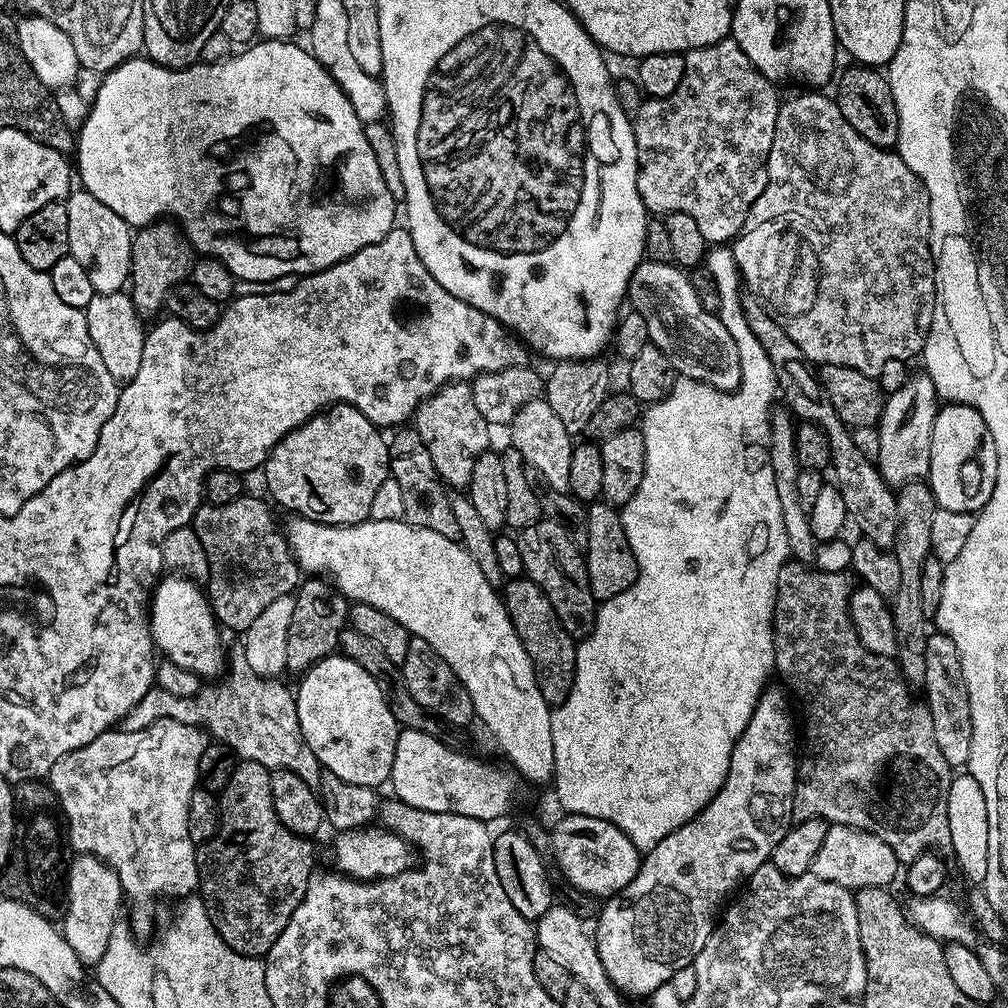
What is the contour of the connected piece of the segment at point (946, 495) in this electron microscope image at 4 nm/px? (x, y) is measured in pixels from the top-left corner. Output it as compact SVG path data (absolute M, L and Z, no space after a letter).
M945 403L943 407L941 407L938 415L934 418L934 438L930 442L930 466L928 467L928 475L926 477L926 483L928 487L932 489L937 505L946 510L962 510L963 512L971 512L973 514L983 512L986 502L990 502L990 494L994 494L994 482L996 481L997 474L998 454L994 450L994 438L990 438L990 430L982 418L982 414L978 410L974 410L965 404Z

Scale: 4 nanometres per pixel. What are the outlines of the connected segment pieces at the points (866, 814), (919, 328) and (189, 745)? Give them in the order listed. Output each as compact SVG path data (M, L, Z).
M789 562L782 566L778 574L778 586L776 587L776 605L772 615L772 641L776 651L775 671L780 672L783 687L800 703L804 711L804 736L802 732L802 744L808 747L808 769L803 769L802 775L797 779L794 790L794 802L792 803L792 819L799 822L809 820L812 817L820 817L829 825L845 824L851 828L860 828L864 832L873 832L882 842L894 850L897 860L901 865L907 866L914 858L918 858L924 852L935 850L941 857L952 856L949 823L947 822L947 795L954 777L954 770L942 758L942 750L938 750L938 741L934 738L934 718L930 718L930 710L927 703L919 699L912 700L913 689L905 680L902 670L895 659L890 656L880 656L877 652L866 650L858 638L858 634L852 625L848 603L852 597L854 580L848 572L817 572L815 567L797 562Z
M816 90L809 92L812 92L809 96L796 96L793 100L785 99L781 103L776 125L774 126L774 142L770 146L770 154L768 155L768 181L758 198L758 202L754 202L754 206L750 206L750 214L742 226L740 235L731 241L730 247L736 259L736 264L740 267L743 283L751 292L751 295L759 298L760 303L764 305L764 309L774 318L774 322L778 322L778 326L782 326L782 330L786 330L786 334L790 334L790 338L794 338L798 350L802 350L802 354L806 354L806 358L811 360L813 365L833 364L834 366L850 366L850 370L862 370L862 374L879 377L882 366L886 366L886 362L891 360L908 362L911 361L911 356L919 357L923 353L924 343L934 318L934 306L936 305L936 262L932 259L932 247L930 246L930 198L928 197L926 186L921 182L919 176L917 176L914 170L910 170L906 166L906 162L902 162L899 154L866 142L866 138L862 138L862 134L858 134L858 130L854 130L854 126L850 126L850 122L846 122L846 118L842 118L840 107L836 105L836 101L831 95L819 96L816 93L819 91Z
M159 720L142 732L103 732L85 748L58 758L58 762L54 762L48 771L46 783L52 787L60 803L62 816L64 811L71 851L98 858L110 866L114 874L118 874L124 900L132 903L127 923L133 937L151 934L156 915L160 912L160 900L179 901L197 891L200 883L200 872L196 868L197 845L190 838L188 811L190 794L198 787L198 758L202 758L202 750L206 750L209 742L210 737L205 729L173 720Z

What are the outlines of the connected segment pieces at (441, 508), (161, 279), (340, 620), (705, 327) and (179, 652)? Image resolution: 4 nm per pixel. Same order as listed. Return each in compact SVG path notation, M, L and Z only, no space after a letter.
M400 426L391 433L388 440L388 471L390 479L398 482L398 487L402 490L404 519L409 524L419 528L438 530L438 534L446 534L446 538L456 540L458 522L454 518L454 510L450 510L449 489L440 479L438 470L434 470L430 450L426 450L426 442L422 442L415 427Z
M157 222L139 229L132 237L132 274L130 295L136 312L149 318L175 293L178 285L191 277L194 249L184 238L184 233L172 222Z
M324 578L305 579L294 595L296 601L290 621L290 638L286 638L287 671L303 674L341 647L350 602L336 589L335 584Z
M640 263L628 283L626 300L631 311L646 318L649 341L670 358L674 370L683 379L709 384L720 392L739 388L742 362L730 330L722 326L717 313L706 311L702 302L698 302L694 286L690 286L687 275L675 263Z
M168 574L157 583L150 601L150 623L152 626L152 643L155 651L161 657L178 666L182 670L190 670L195 676L207 678L216 676L225 671L226 648L220 641L221 625L218 623L215 614L212 613L212 606L208 602L205 589L197 581L189 580L187 576L179 574Z

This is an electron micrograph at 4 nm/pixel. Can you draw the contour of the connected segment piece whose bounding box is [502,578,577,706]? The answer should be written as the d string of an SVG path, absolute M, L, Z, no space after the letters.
M527 578L509 579L503 585L502 599L522 646L526 646L526 654L530 654L534 678L538 682L538 690L542 690L542 698L546 698L549 706L566 702L576 673L577 641L566 634L558 614L554 614L554 606L550 606L550 598L546 598L534 581Z

